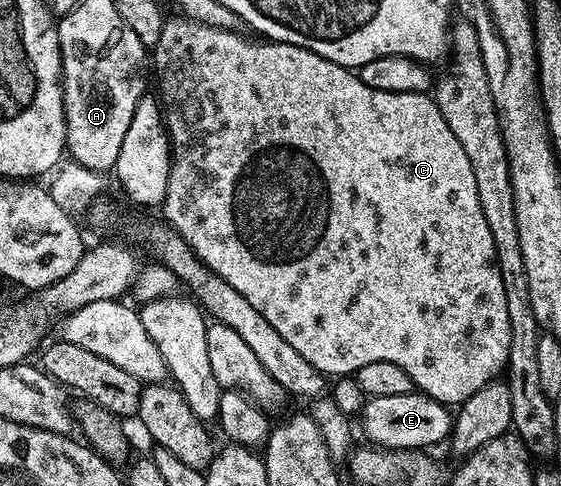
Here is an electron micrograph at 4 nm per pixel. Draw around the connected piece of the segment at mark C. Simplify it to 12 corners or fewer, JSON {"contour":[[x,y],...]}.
{"contour":[[167,20],[169,228],[457,407],[508,299],[435,98]]}

